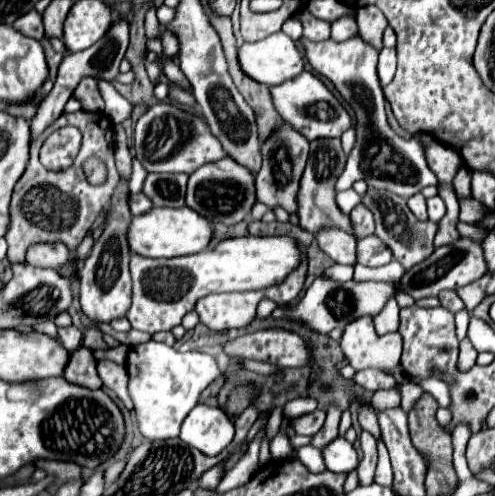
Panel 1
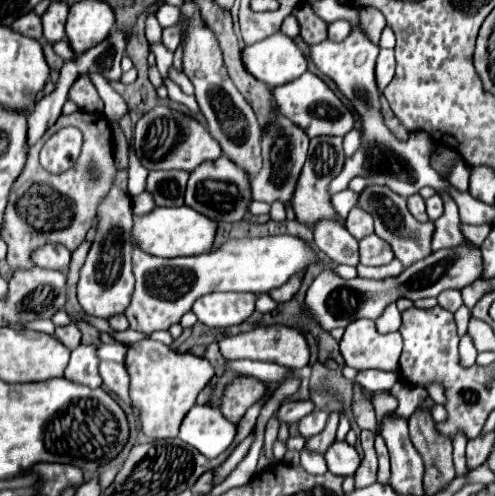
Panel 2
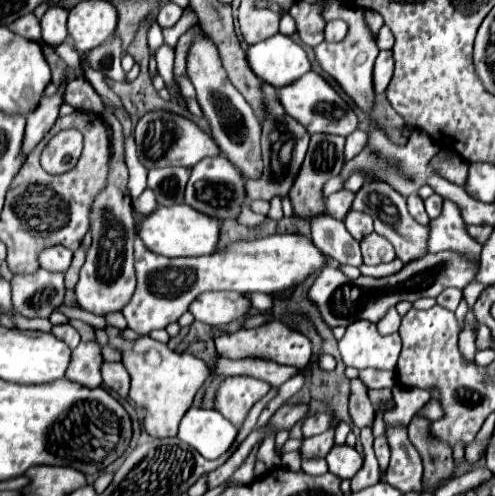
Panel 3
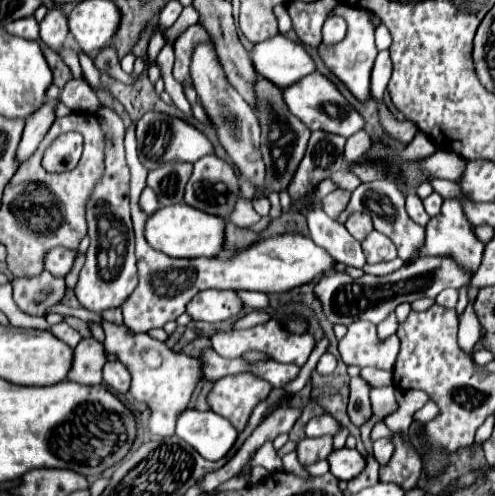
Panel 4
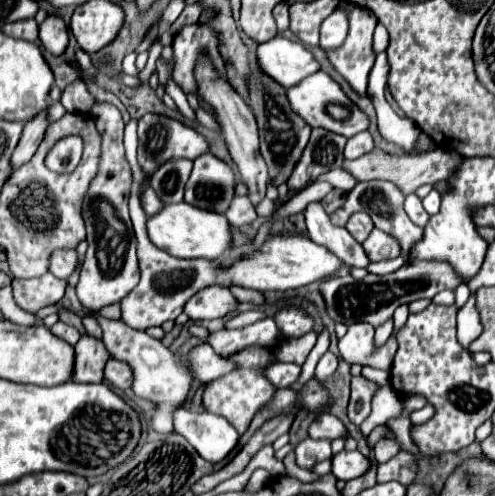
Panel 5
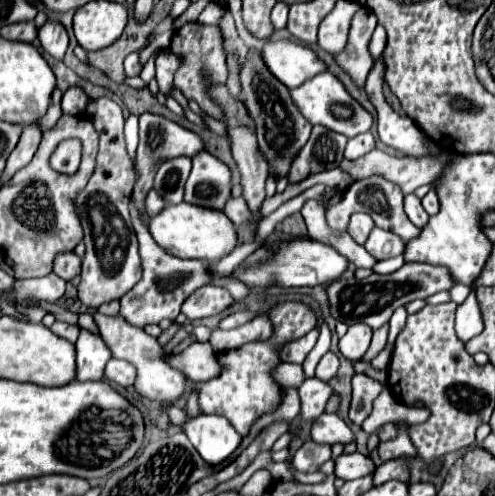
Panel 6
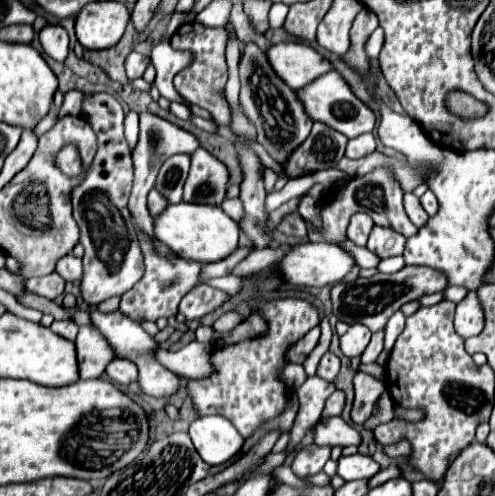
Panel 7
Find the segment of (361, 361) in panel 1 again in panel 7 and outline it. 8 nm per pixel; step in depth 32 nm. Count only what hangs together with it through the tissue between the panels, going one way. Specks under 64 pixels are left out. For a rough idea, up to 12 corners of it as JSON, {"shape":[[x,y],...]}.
{"shape":[[362,324],[350,326],[340,338],[342,354],[360,356],[370,332]]}

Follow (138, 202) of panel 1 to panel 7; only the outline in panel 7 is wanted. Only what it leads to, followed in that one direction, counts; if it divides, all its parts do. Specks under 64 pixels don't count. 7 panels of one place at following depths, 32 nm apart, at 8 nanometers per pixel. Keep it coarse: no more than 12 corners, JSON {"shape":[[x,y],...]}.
{"shape":[[156,188],[148,194],[148,210],[158,218],[168,200]]}

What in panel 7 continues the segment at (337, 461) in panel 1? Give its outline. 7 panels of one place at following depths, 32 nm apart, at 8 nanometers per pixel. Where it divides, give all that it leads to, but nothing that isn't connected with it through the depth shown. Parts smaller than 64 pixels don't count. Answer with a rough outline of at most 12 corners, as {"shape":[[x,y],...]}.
{"shape":[[340,456],[338,476],[370,480],[380,464],[370,456]]}

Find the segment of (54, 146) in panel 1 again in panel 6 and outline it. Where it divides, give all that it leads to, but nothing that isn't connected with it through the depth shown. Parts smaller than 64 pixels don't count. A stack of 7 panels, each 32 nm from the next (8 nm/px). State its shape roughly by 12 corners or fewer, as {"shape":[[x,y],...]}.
{"shape":[[64,140],[50,164],[64,174],[78,172],[79,140]]}

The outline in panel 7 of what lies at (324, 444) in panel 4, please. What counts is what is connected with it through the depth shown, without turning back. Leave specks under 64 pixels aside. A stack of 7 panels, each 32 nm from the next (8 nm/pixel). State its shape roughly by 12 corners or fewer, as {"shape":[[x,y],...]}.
{"shape":[[316,444],[296,452],[292,472],[308,478],[322,472],[330,448]]}

